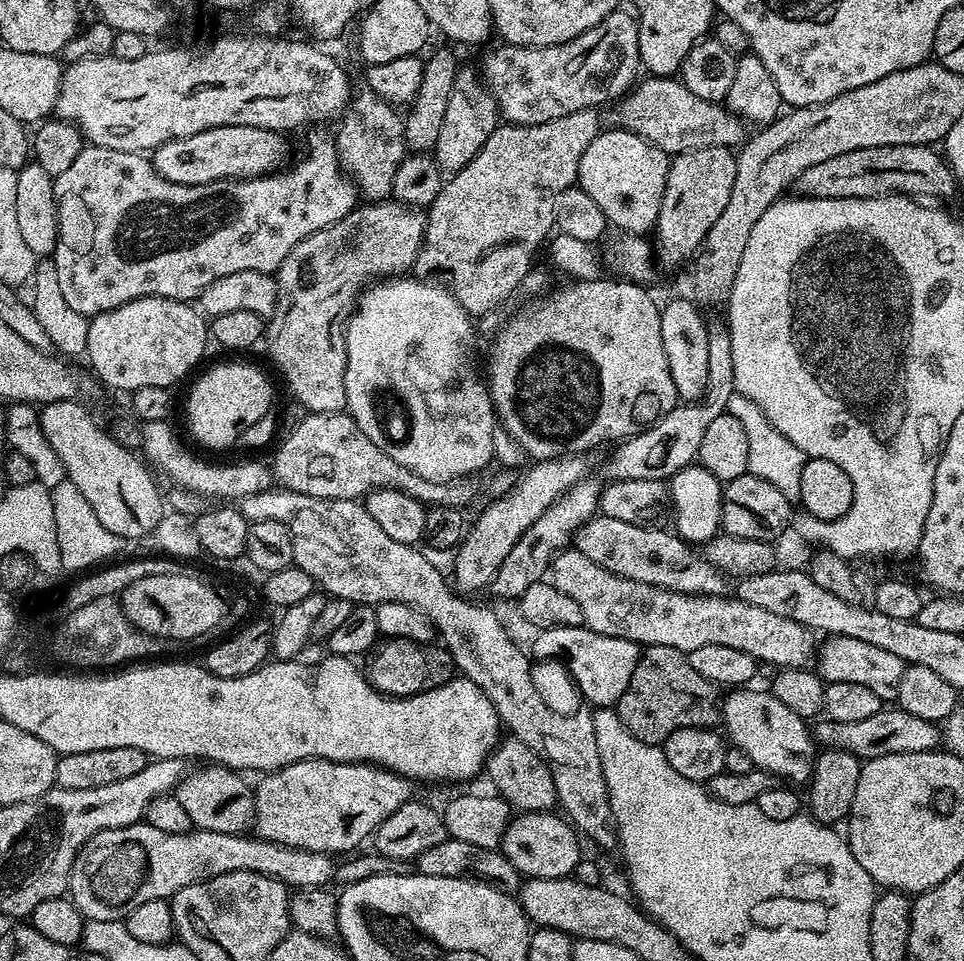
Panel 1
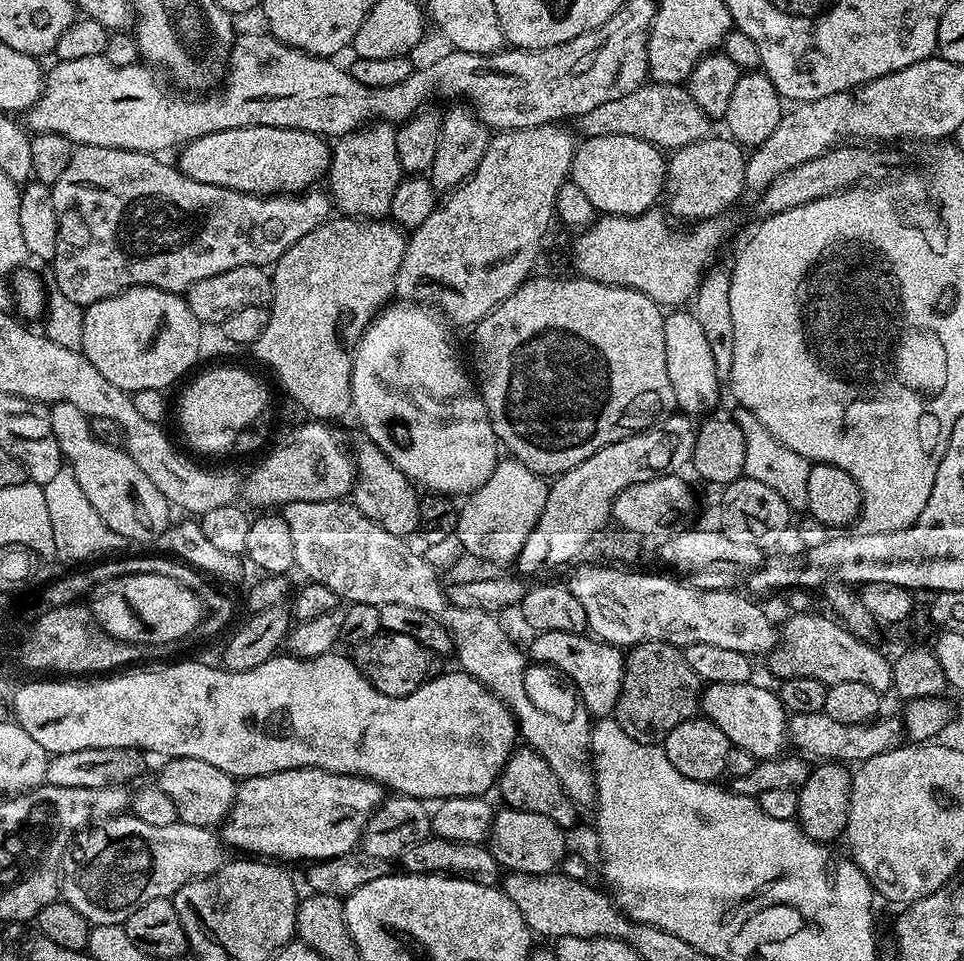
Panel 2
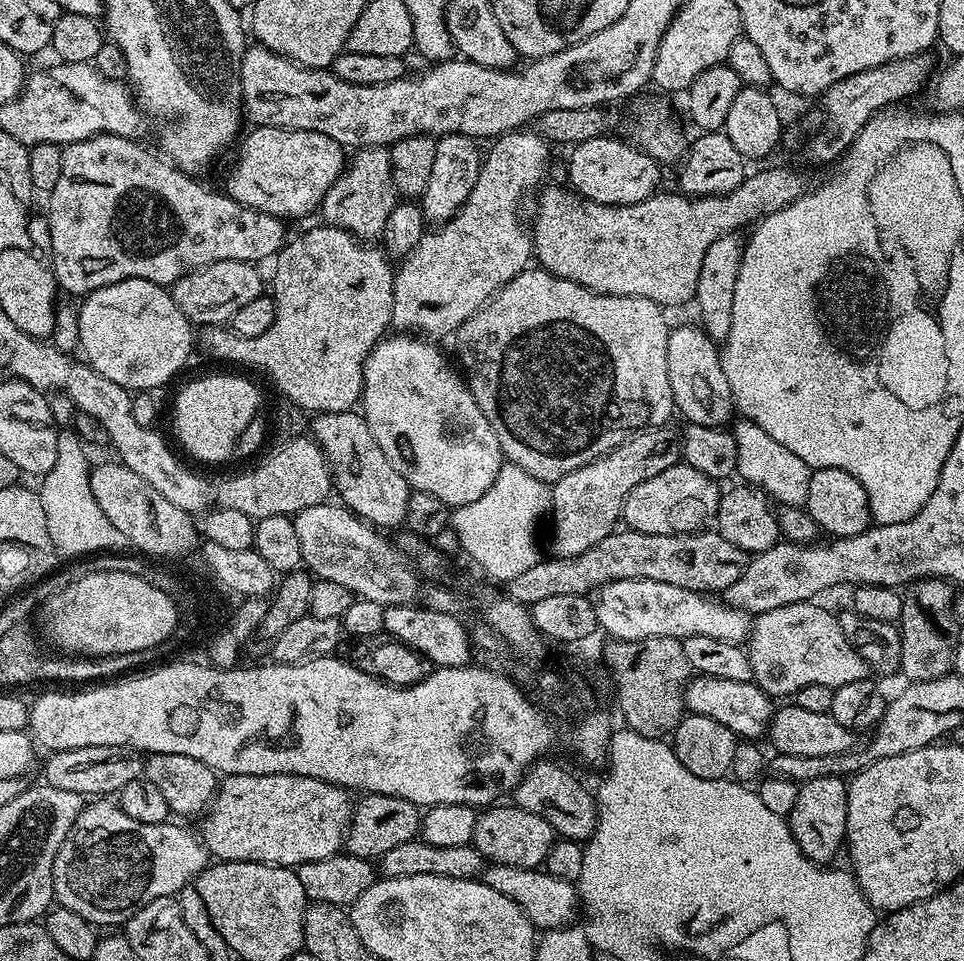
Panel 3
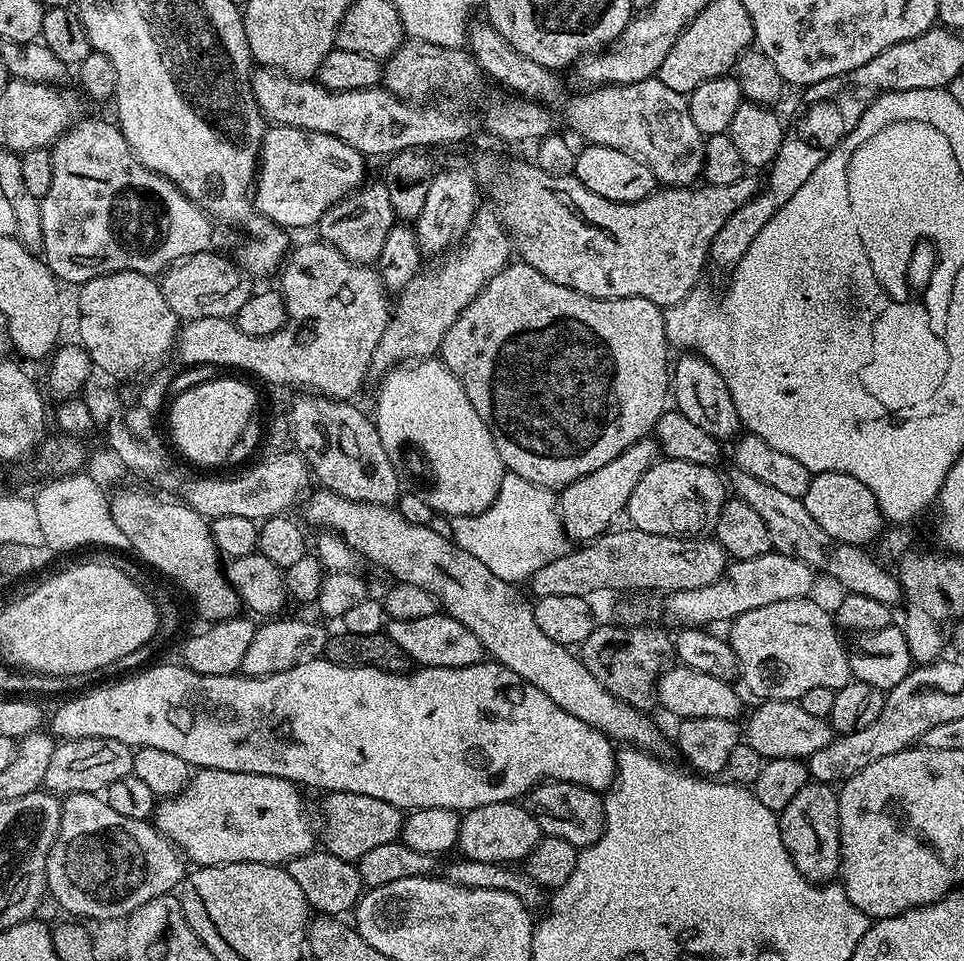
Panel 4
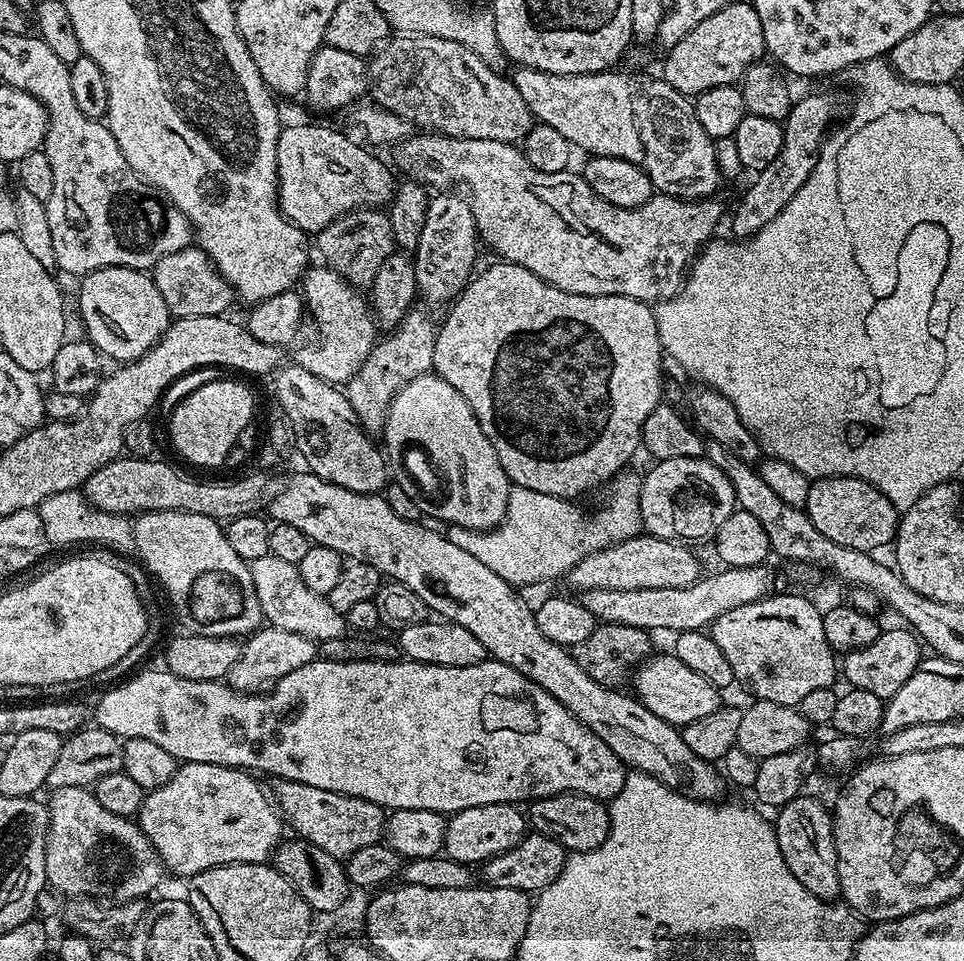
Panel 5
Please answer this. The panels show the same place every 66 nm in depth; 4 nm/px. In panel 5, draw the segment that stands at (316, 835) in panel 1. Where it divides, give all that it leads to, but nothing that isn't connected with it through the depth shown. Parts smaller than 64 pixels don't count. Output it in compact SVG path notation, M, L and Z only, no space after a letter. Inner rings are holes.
M184 762L166 786L153 788L145 795L138 823L171 875L173 872L176 876L191 878L202 870L223 864L263 864L271 859L285 835L286 824L269 793L265 789L263 792L255 779L259 780L243 768L227 768L210 762Z

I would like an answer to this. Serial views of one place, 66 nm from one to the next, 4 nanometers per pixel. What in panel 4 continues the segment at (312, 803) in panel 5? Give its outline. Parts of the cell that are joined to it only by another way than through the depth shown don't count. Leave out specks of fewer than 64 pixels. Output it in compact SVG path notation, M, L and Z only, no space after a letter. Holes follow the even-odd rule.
M330 792L324 800L324 832L322 828L323 851L343 860L359 862L362 854L374 850L374 846L386 846L386 842L400 839L406 819L401 809L395 808L382 798L370 798L370 794Z

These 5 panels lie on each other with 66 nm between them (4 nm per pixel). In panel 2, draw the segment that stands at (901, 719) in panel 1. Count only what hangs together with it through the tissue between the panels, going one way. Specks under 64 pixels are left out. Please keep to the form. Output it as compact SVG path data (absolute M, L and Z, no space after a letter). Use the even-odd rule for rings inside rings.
M824 711L818 714L798 714L792 716L788 721L788 734L791 743L797 744L799 751L805 757L813 758L820 762L843 762L848 766L856 766L861 762L874 758L878 754L886 754L892 748L901 747L902 737L905 735L903 723L899 719L884 720L885 718L877 718L874 720L867 720L861 724L847 724L846 722L838 722L835 718L830 718L830 714Z

